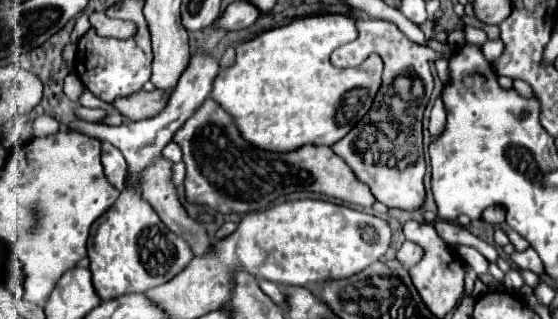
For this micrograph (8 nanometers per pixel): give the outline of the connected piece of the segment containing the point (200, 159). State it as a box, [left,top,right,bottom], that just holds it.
[172,100,376,214]

